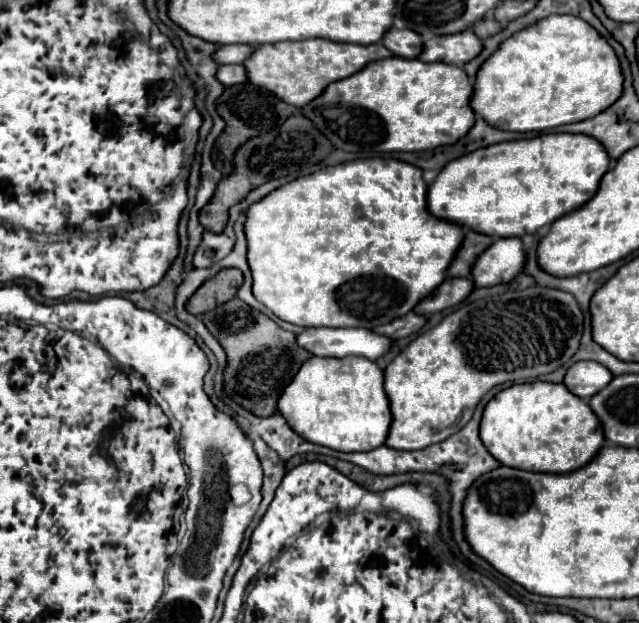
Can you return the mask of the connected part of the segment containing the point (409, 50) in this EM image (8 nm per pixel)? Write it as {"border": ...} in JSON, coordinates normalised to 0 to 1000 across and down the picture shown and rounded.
{"border":[[[607,47],[598,59],[598,72],[623,91],[651,91],[660,79],[660,59],[645,47]]]}

